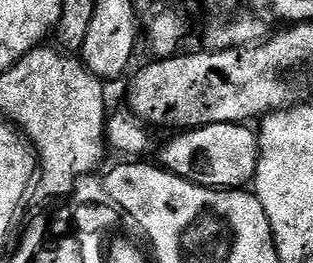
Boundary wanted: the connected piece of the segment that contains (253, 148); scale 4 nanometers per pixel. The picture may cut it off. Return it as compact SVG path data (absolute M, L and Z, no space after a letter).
M212 123L210 126L185 130L163 147L159 162L172 175L190 180L201 187L216 190L247 188L256 178L260 156L257 132L250 128L243 123Z

